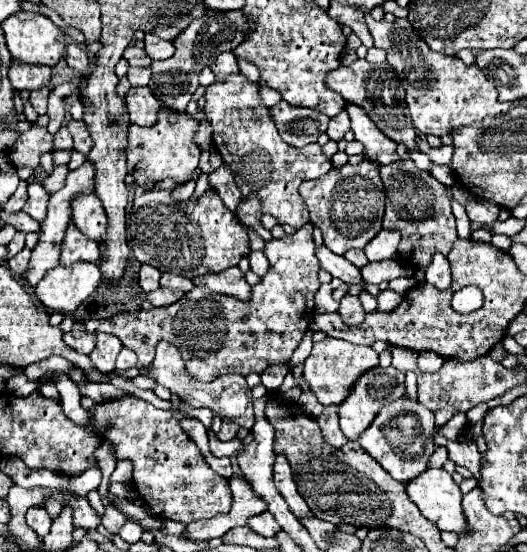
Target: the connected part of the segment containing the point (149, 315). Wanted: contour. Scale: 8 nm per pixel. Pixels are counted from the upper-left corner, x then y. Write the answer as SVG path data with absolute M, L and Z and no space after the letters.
M308 222L294 234L272 238L264 244L270 268L260 282L252 286L252 296L246 302L196 286L170 306L116 314L108 320L86 320L84 330L90 334L106 332L120 338L124 348L136 352L136 368L150 368L156 344L168 340L180 350L188 374L200 382L230 372L240 376L248 376L250 372L260 374L268 366L288 364L314 316L314 294L320 288L320 266L314 256L312 228Z

